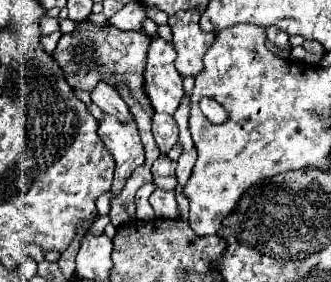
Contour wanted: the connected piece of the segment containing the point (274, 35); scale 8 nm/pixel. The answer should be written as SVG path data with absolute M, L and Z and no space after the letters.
M268 28L266 30L266 34L268 34L268 40L278 48L278 50L290 50L292 46L290 46L290 36L284 32L284 30L278 30L278 28Z

